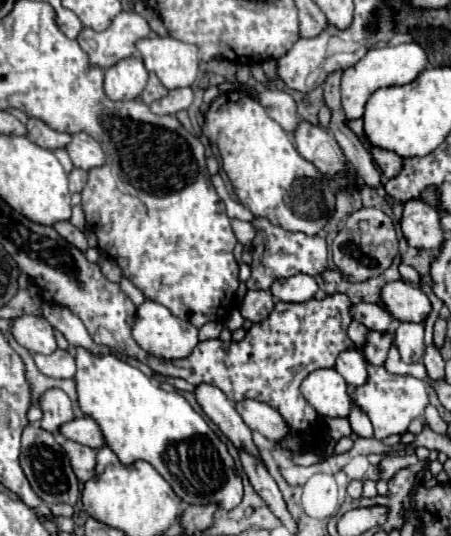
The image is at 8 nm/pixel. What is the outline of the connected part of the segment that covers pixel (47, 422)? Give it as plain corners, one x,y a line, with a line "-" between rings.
60,389
46,391
46,395
40,401
40,407
44,411
44,417
40,421
42,423
42,429
46,429
52,435
58,435
60,433
60,427
64,423
68,423
68,421
74,419
70,399

